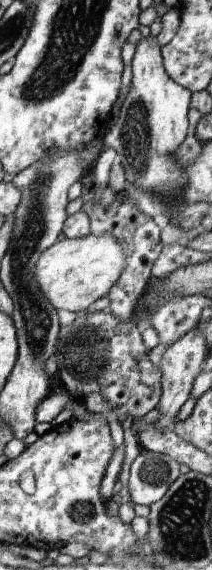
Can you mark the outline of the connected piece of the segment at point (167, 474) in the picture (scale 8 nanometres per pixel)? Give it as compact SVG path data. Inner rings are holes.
M136 448L137 455L131 462L128 493L133 505L150 506L167 493L169 485L180 475L179 464L172 456L143 448Z

